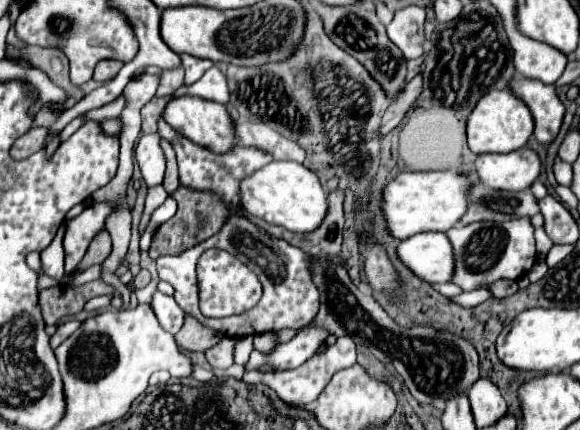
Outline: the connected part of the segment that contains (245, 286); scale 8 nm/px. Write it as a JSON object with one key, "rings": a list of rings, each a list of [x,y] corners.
{"rings":[[[207,250],[199,258],[197,280],[199,280],[199,300],[201,300],[199,306],[203,316],[207,318],[227,318],[243,314],[251,310],[263,296],[259,278],[237,258],[231,258],[231,254],[225,250]]]}

